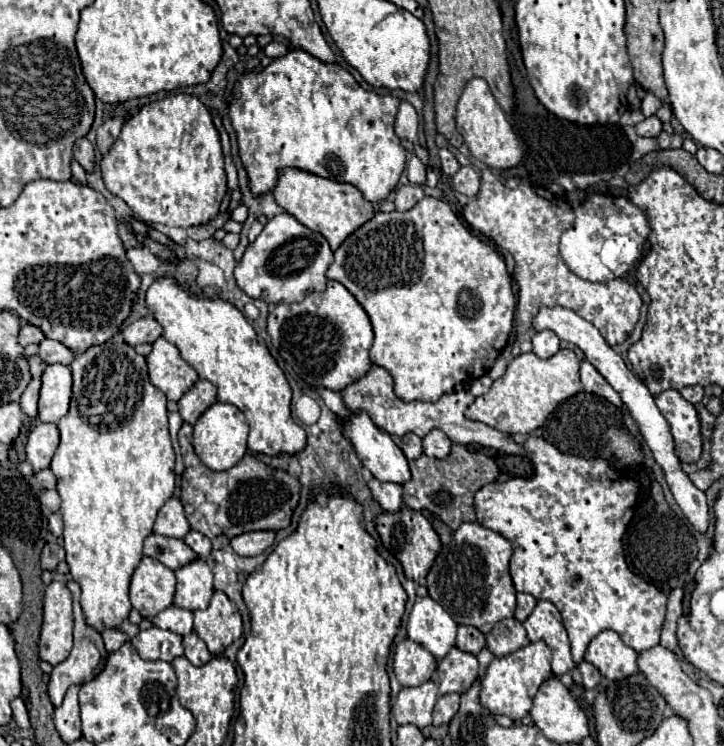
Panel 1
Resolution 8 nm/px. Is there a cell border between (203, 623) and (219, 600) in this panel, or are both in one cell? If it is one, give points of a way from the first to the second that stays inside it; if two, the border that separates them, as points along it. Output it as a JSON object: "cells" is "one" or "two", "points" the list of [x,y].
{"cells":"one","points":[[213,614]]}

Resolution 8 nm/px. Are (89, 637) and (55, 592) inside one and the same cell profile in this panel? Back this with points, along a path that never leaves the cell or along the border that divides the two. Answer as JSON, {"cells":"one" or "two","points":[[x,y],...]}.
{"cells":"two","points":[[54,666],[65,661],[73,647],[73,632],[75,629],[73,599],[66,581]]}

